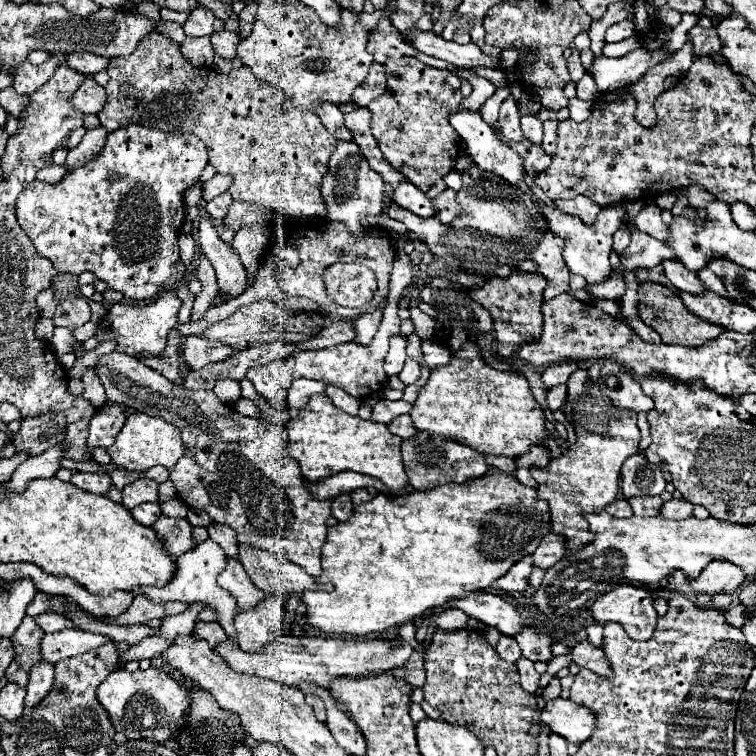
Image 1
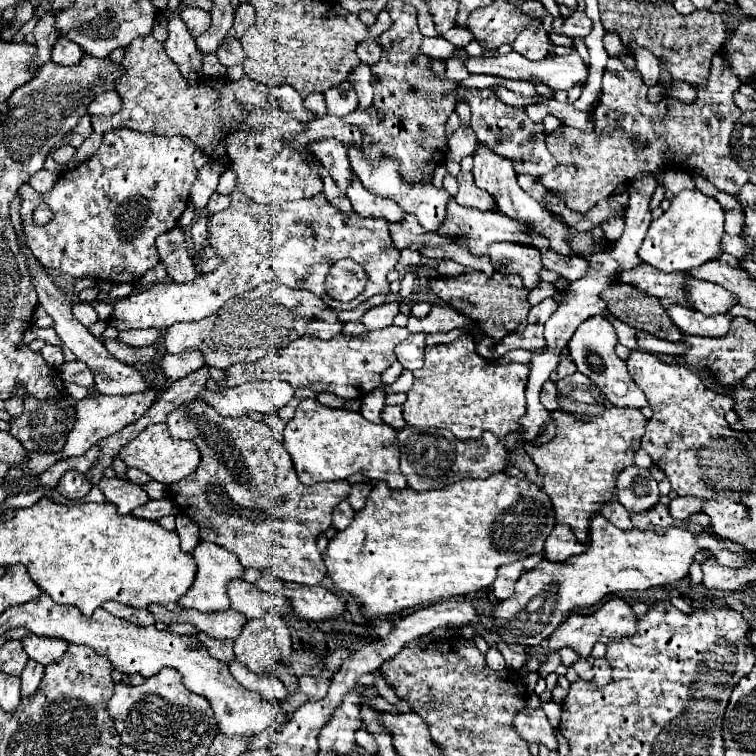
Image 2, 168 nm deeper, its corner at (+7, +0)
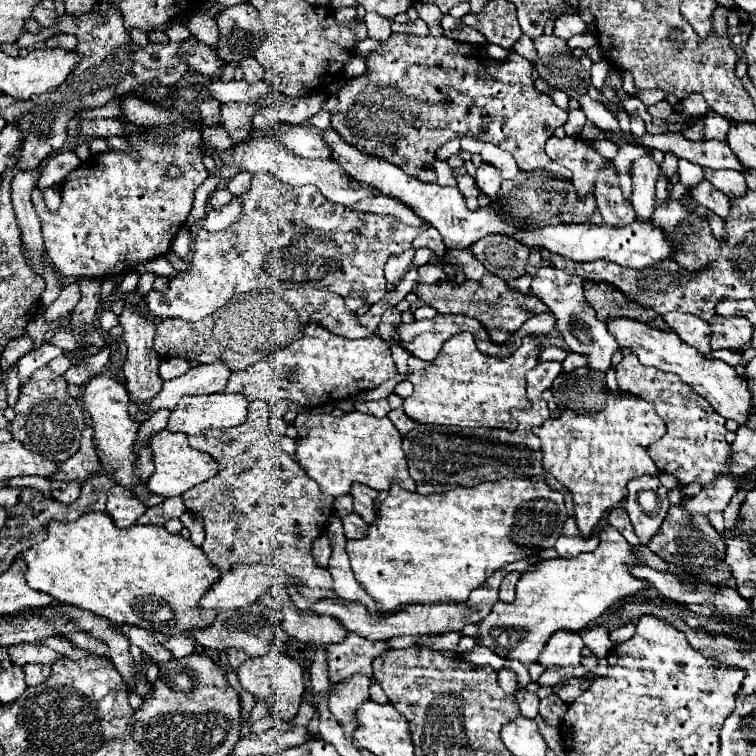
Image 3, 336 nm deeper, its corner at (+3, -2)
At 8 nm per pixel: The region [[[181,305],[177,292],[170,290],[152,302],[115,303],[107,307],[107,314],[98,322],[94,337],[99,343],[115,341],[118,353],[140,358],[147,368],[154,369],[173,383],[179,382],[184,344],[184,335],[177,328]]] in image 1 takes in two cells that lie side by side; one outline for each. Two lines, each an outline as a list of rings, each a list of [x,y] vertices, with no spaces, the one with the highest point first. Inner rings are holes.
[[[166,291],[152,302],[119,302],[108,306],[105,317],[97,324],[94,335],[99,343],[115,341],[115,351],[127,356],[143,358],[158,357],[167,347],[168,333],[178,325],[178,312],[182,305],[177,292]]]
[[[173,328],[168,333],[167,347],[158,357],[143,357],[140,361],[147,368],[154,369],[160,375],[166,377],[169,381],[176,383],[181,379],[181,361],[182,361],[182,344],[184,344],[184,335],[178,328]]]

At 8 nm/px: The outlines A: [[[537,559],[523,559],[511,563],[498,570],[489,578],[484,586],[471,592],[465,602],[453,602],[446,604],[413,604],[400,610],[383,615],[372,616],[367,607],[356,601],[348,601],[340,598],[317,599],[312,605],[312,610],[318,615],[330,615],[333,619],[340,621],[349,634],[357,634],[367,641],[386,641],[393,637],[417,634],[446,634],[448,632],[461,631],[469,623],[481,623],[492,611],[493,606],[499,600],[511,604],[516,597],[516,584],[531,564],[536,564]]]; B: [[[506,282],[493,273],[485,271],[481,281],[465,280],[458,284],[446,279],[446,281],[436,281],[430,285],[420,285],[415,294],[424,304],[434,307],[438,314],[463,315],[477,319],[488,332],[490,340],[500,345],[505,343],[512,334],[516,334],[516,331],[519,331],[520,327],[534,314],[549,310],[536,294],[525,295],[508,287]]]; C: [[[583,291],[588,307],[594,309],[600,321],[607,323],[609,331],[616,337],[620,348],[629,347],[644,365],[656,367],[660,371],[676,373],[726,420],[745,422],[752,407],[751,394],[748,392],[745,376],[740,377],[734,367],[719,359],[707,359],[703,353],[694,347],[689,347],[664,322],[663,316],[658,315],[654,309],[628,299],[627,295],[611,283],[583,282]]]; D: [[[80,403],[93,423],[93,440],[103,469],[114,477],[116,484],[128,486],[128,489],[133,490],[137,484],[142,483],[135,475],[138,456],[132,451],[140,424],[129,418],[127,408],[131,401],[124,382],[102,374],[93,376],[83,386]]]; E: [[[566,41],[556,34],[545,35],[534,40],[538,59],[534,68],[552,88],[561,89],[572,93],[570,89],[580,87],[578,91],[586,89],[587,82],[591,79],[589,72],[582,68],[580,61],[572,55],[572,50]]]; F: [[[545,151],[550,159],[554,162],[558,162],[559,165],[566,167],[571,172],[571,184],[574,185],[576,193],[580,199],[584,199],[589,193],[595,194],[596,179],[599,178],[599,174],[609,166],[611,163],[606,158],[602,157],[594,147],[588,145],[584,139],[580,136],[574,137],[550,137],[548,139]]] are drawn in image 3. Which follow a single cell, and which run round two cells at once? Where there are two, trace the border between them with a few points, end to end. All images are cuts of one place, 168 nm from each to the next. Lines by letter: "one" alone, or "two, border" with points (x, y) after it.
A: two, border (521, 573), (518, 570), (511, 570), (501, 579), (498, 588), (499, 599)
B: one
C: two, border (607, 324), (615, 318), (625, 317), (640, 320), (661, 330), (670, 330)
D: one
E: one
F: one

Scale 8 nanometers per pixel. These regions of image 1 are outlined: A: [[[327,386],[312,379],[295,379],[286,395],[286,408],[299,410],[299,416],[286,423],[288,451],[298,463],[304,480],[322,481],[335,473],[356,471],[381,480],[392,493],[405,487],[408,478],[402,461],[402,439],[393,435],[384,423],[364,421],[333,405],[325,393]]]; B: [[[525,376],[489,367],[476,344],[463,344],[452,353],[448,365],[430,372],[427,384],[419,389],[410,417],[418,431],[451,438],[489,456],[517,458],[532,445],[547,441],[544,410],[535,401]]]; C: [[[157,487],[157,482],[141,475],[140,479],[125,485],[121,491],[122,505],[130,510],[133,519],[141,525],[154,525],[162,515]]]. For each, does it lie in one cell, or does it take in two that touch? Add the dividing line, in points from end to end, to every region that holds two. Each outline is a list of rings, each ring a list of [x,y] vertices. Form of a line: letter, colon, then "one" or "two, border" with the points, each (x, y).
A: two, border (325, 396), (316, 393), (299, 410)
B: one
C: two, border (158, 502), (147, 501), (129, 509)

